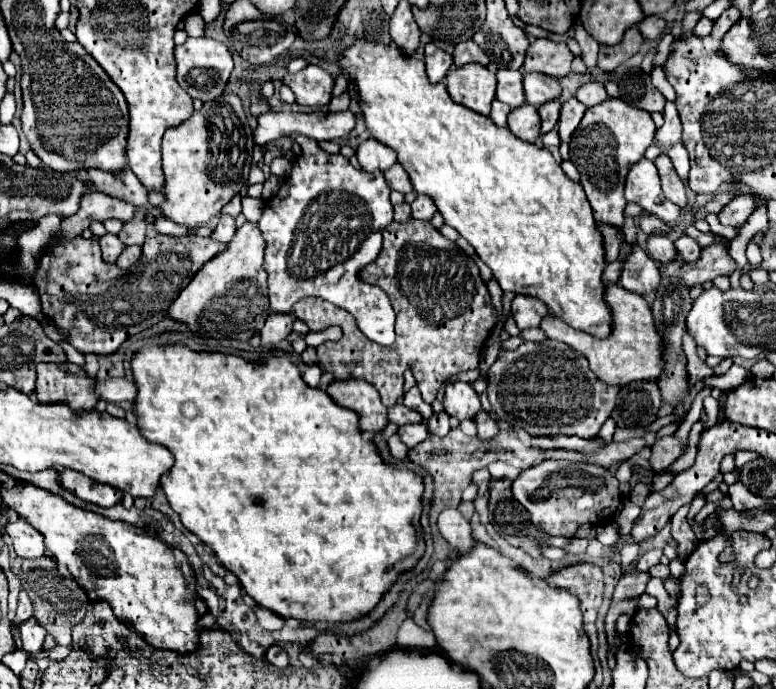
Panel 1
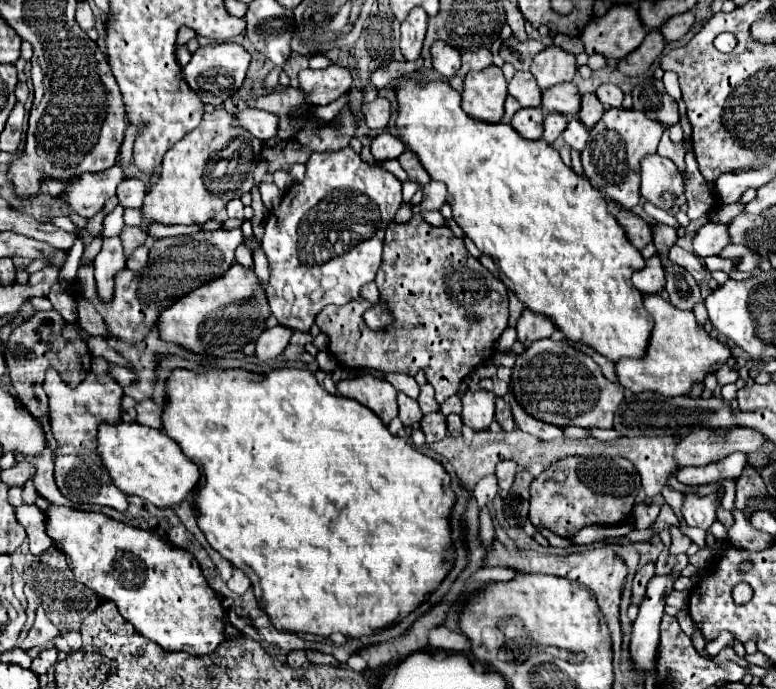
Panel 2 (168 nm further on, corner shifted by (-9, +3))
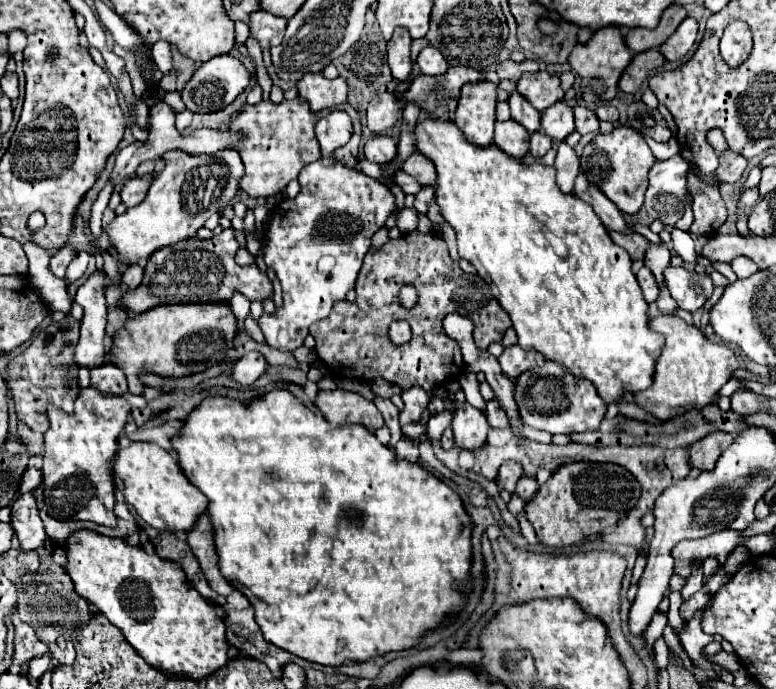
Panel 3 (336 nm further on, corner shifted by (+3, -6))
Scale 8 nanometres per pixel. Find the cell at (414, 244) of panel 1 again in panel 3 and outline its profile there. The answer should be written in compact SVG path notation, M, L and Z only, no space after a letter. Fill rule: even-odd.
M410 232L366 254L356 280L356 300L334 302L330 316L312 324L310 334L316 338L316 352L332 376L358 378L362 382L384 378L386 382L398 384L402 390L420 386L430 394L436 384L446 384L464 374L458 342L442 332L442 320L450 312L458 312L474 322L472 338L478 348L500 342L504 332L512 326L510 316L492 296L490 286L480 276L466 274L458 262L450 258L442 238ZM404 284L414 284L420 296L418 304L410 310L398 304L398 292ZM394 320L406 320L410 324L410 342L402 346L390 342L388 326Z

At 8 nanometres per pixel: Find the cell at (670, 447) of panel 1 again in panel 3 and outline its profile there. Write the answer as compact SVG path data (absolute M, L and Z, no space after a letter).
M712 432L710 436L698 440L690 446L690 464L698 470L714 468L718 456L732 444L734 436L728 432Z

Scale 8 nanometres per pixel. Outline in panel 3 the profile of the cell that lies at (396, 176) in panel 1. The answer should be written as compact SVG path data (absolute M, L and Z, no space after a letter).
M418 150L402 164L402 170L414 176L420 184L430 184L436 180L434 164L430 164L430 160L426 160L426 156L422 156L422 152Z

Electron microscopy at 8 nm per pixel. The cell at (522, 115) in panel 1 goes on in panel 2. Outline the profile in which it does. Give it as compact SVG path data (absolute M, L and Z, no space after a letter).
M532 107L532 109L520 109L516 111L512 119L512 127L524 137L524 139L542 139L542 107Z

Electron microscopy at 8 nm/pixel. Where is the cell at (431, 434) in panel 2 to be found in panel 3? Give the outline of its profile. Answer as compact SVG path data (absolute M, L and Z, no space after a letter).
M442 410L442 412L434 412L432 418L428 420L428 426L426 426L426 434L428 438L436 438L440 440L442 432L452 424L452 412L450 410Z

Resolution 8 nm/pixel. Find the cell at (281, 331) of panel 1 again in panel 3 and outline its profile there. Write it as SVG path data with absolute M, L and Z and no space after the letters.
M248 352L244 358L240 358L236 362L236 366L232 370L232 378L240 386L250 386L266 372L266 368L268 368L268 364L258 352Z

